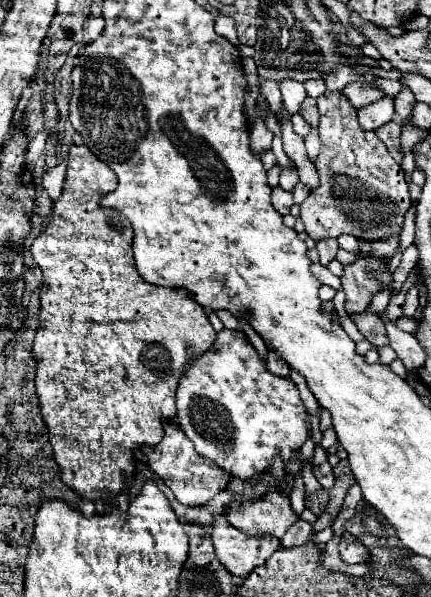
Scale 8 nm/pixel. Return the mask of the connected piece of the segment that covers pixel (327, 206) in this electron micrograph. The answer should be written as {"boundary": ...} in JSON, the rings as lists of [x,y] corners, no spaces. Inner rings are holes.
{"boundary":[[[323,93],[317,99],[317,107],[321,113],[319,121],[319,137],[321,137],[321,151],[315,157],[315,167],[319,173],[319,185],[311,189],[309,197],[299,205],[301,207],[301,221],[305,223],[305,231],[311,239],[319,241],[323,237],[337,239],[339,235],[353,235],[361,241],[381,241],[389,239],[393,235],[399,235],[403,229],[403,219],[409,207],[413,205],[409,187],[405,183],[403,169],[393,161],[383,141],[371,133],[365,131],[357,121],[357,109],[343,97],[343,93]]]}

